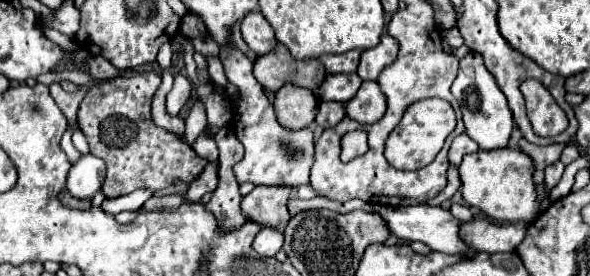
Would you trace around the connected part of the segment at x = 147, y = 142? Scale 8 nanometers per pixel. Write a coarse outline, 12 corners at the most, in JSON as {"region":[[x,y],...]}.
{"region":[[157,73],[91,87],[77,125],[105,197],[191,183],[193,147],[153,123]]}

